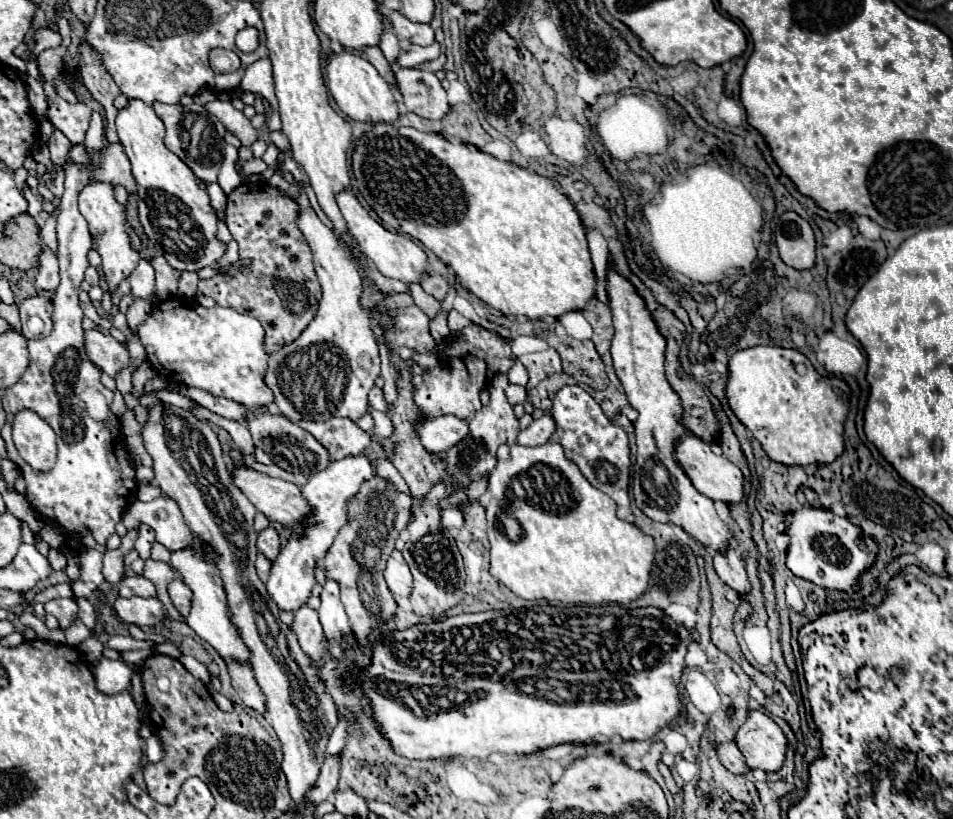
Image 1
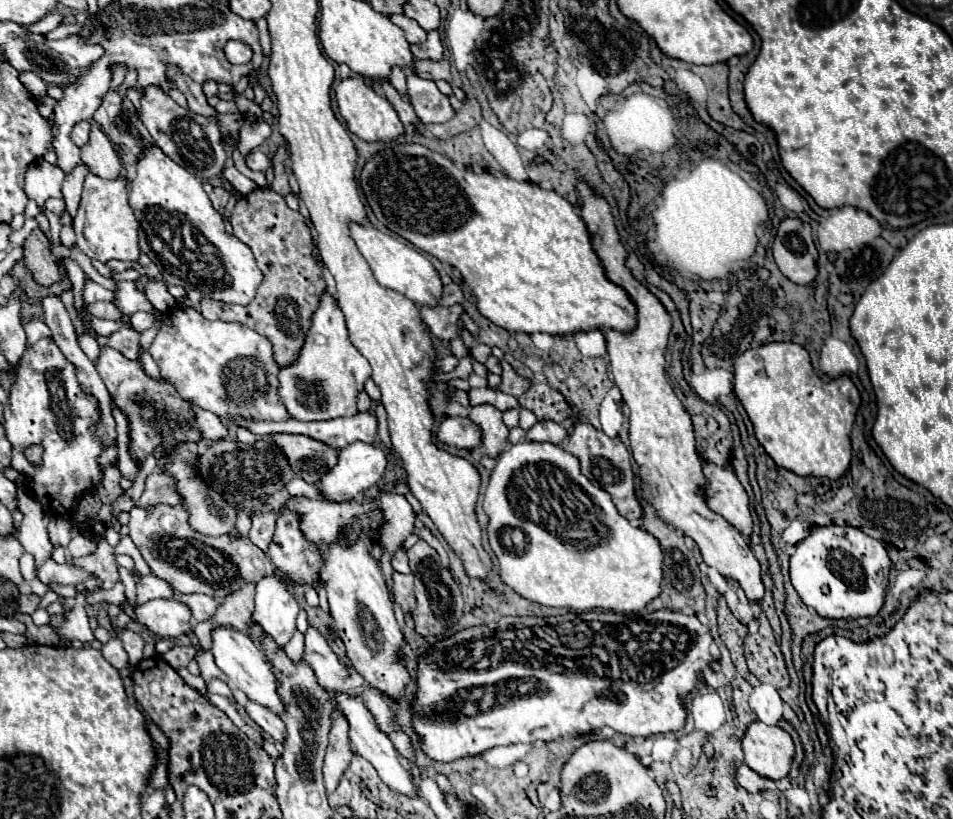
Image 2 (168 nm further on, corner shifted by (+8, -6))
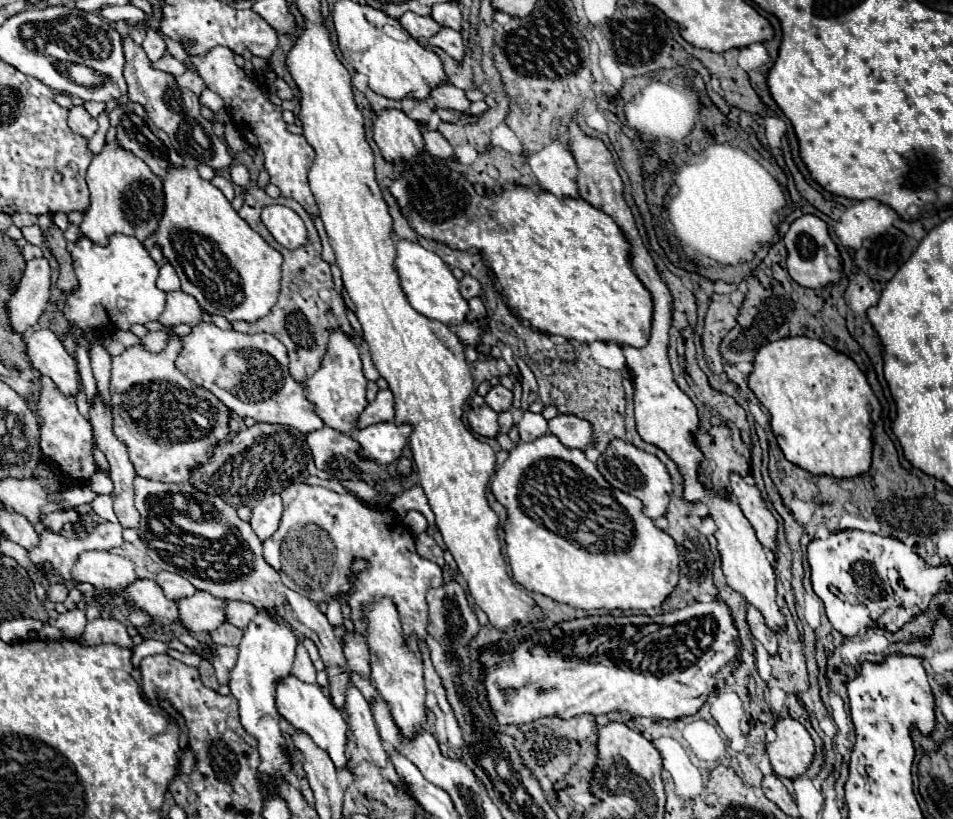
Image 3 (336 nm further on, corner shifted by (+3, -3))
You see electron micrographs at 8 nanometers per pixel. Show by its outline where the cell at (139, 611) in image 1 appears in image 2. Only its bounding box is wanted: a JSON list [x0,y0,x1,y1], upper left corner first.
[134,600,190,638]

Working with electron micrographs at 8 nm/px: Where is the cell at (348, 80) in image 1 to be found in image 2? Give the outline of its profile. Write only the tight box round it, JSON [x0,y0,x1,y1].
[334,76,404,142]

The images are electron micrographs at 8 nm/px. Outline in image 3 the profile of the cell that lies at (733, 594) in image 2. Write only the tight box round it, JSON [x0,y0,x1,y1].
[747,605,777,655]

